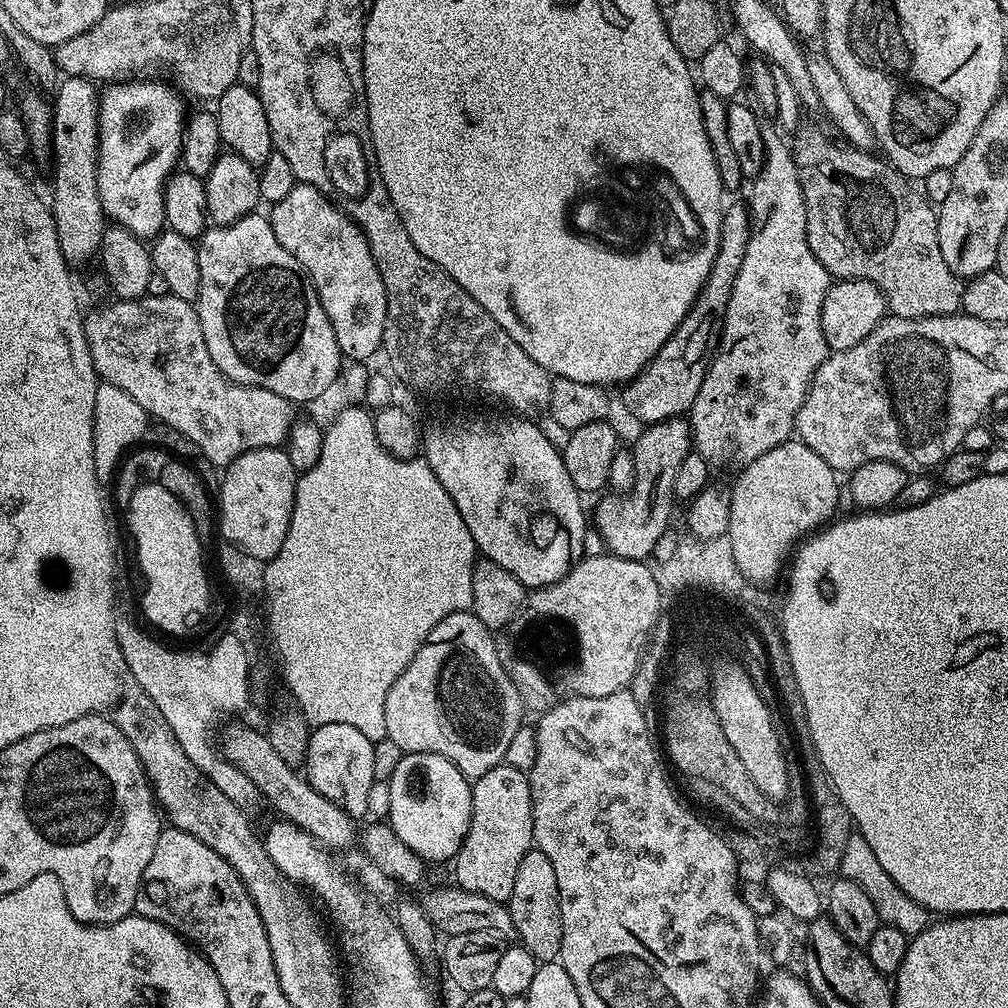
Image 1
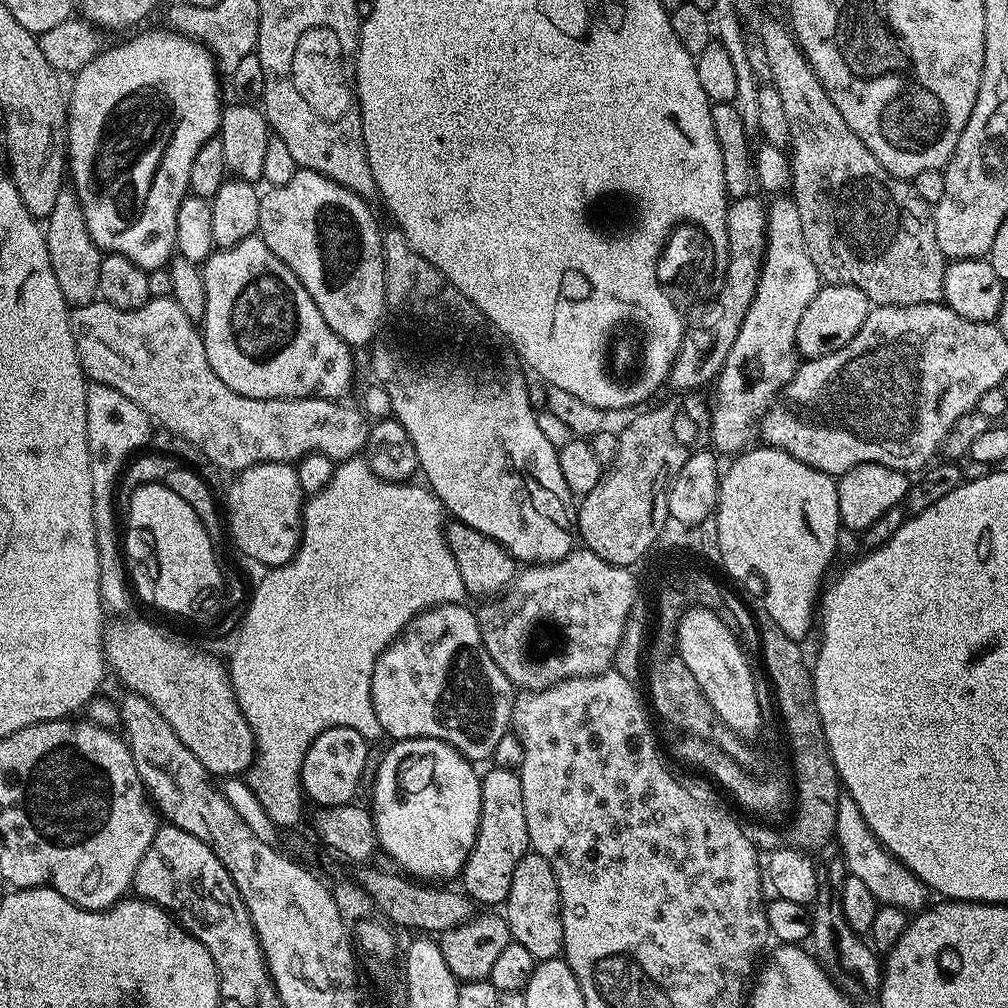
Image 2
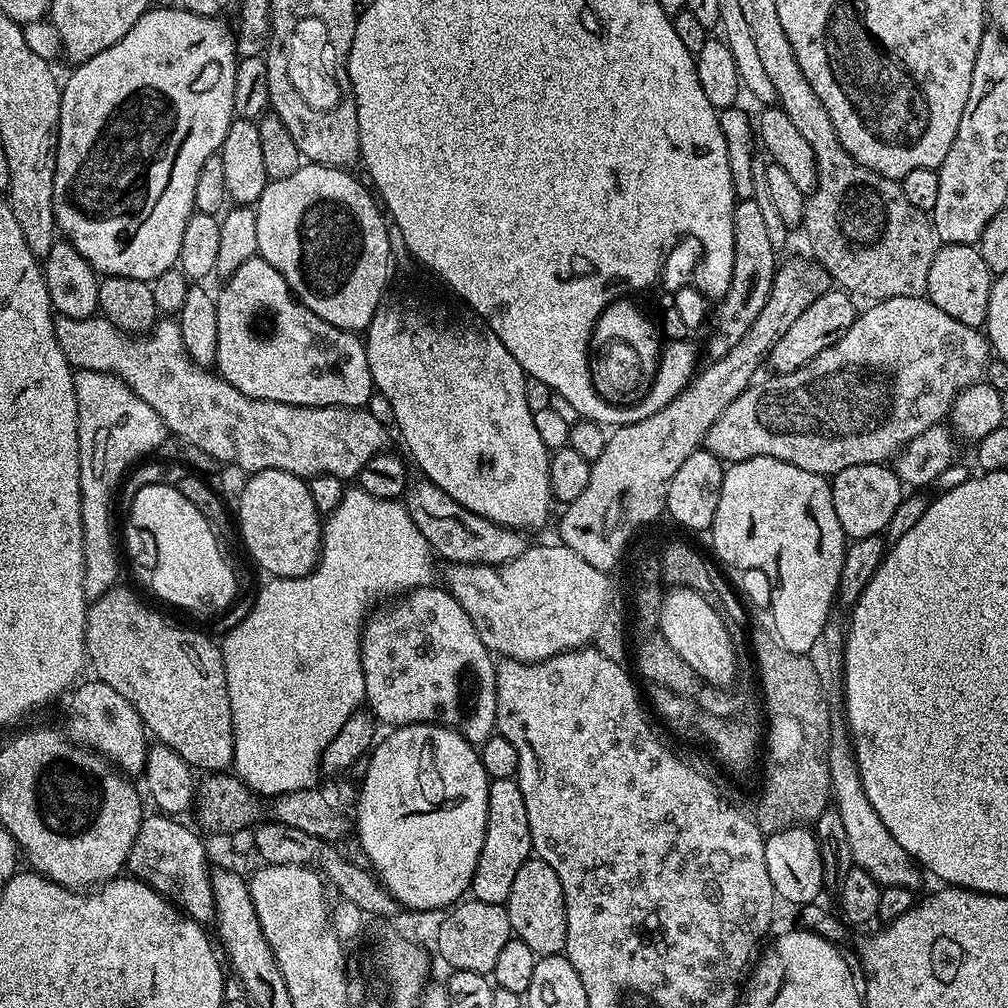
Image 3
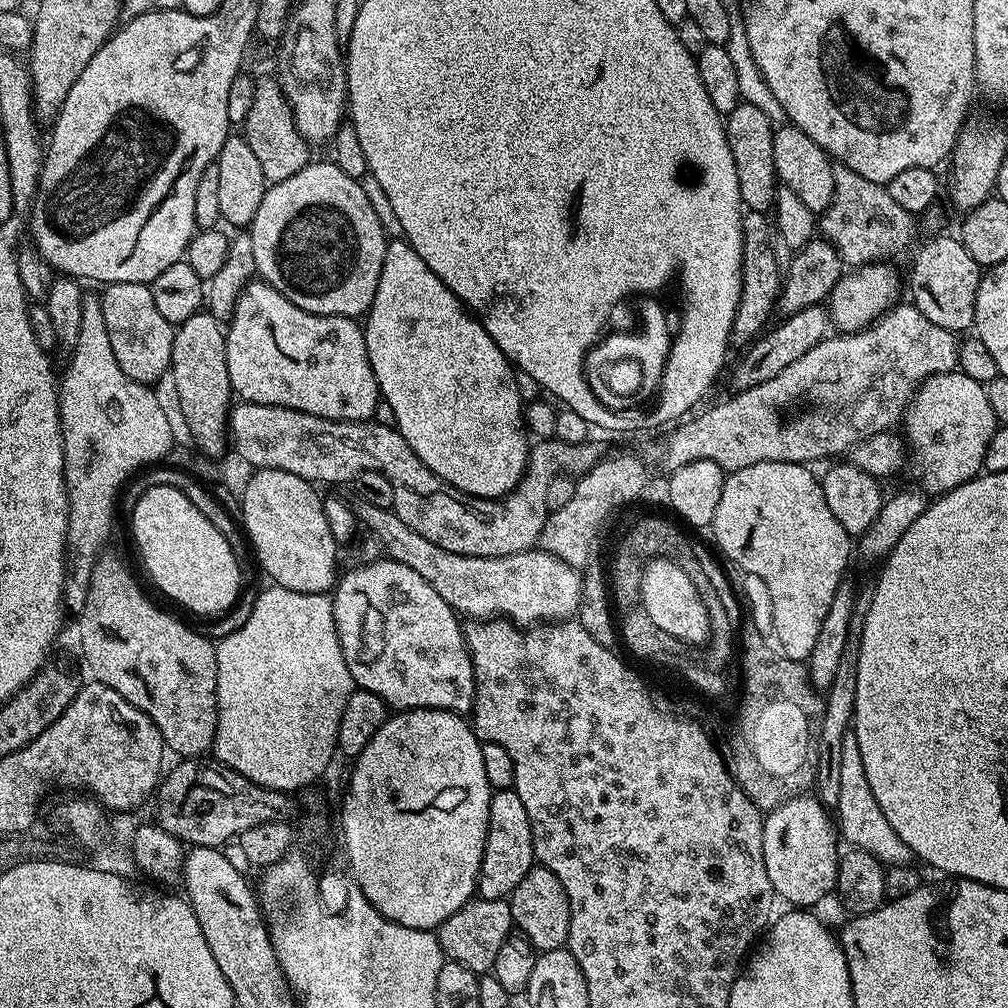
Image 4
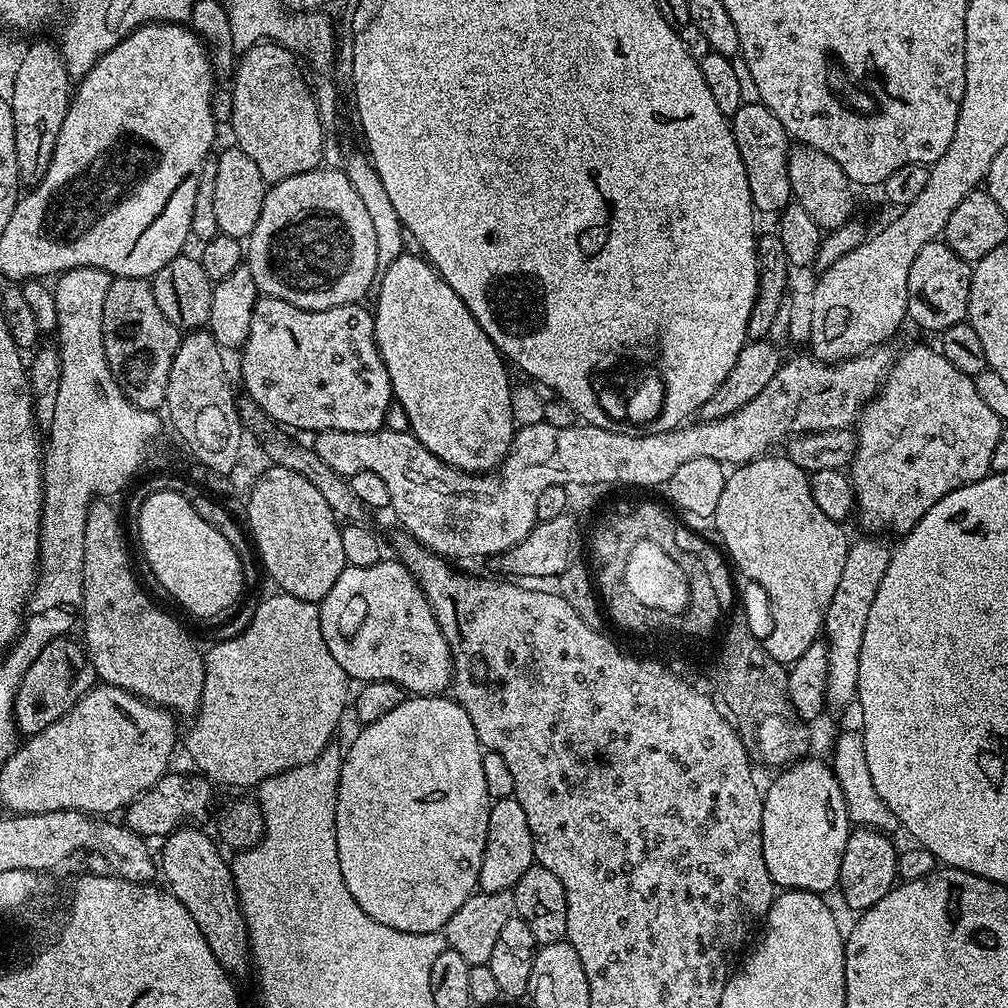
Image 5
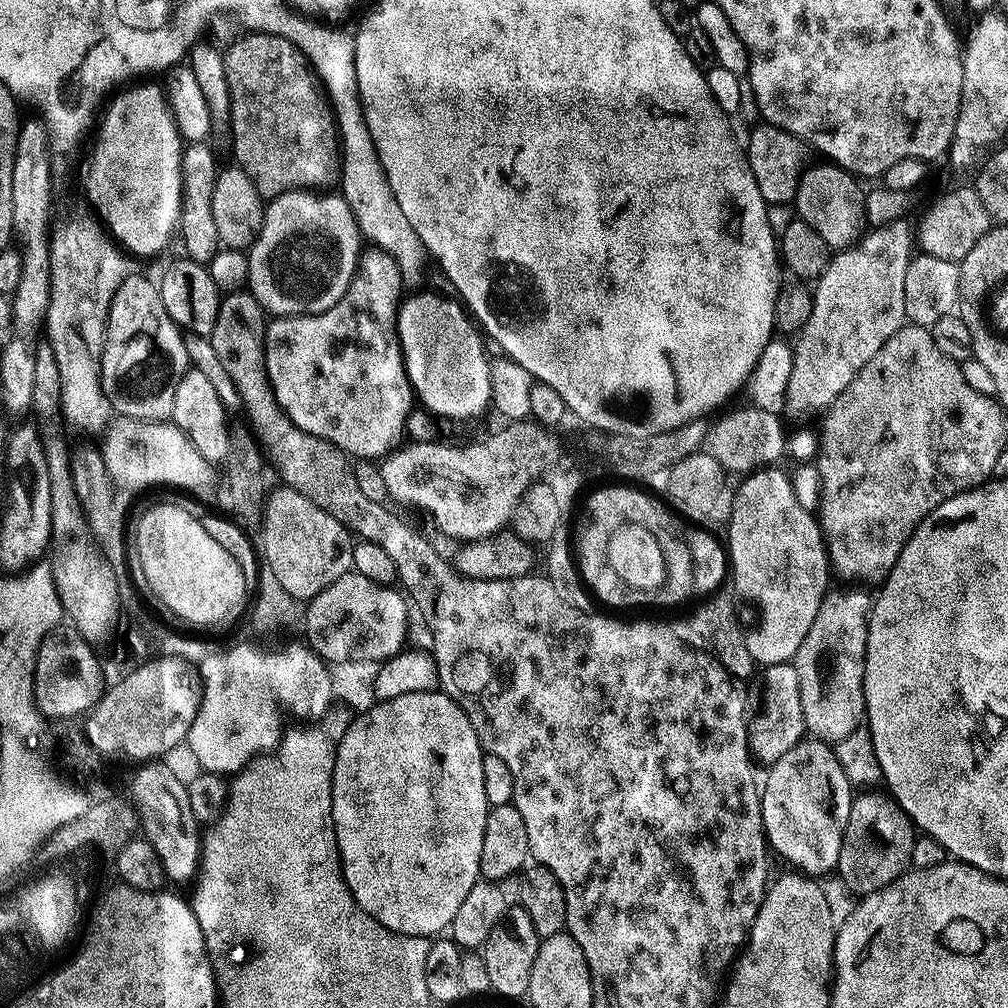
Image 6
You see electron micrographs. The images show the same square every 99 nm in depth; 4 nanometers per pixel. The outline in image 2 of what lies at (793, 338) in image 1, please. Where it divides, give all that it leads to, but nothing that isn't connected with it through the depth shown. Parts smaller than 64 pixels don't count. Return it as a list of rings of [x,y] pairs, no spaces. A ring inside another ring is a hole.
[[[786,196],[775,197],[768,209],[768,237],[762,270],[758,278],[758,286],[746,316],[742,318],[742,326],[738,330],[738,338],[734,338],[734,346],[730,346],[730,354],[726,354],[726,362],[722,366],[719,376],[714,381],[710,395],[710,444],[717,453],[732,452],[739,454],[755,445],[758,440],[758,429],[764,415],[768,413],[776,397],[794,378],[798,367],[798,353],[796,351],[796,335],[798,321],[806,306],[818,294],[822,287],[820,272],[814,266],[810,254],[806,250],[806,242],[802,238],[802,218],[798,215],[795,201]]]

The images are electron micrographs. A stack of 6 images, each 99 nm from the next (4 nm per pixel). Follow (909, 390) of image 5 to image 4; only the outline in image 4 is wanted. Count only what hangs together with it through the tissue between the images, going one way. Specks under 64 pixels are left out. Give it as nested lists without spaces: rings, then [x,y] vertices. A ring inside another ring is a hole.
[[[959,370],[943,372],[924,381],[916,389],[914,402],[908,405],[902,424],[908,427],[906,444],[910,449],[910,464],[916,467],[916,476],[924,483],[923,491],[929,494],[949,492],[977,475],[984,466],[986,446],[990,446],[990,438],[998,427],[994,410],[990,410],[987,387]]]

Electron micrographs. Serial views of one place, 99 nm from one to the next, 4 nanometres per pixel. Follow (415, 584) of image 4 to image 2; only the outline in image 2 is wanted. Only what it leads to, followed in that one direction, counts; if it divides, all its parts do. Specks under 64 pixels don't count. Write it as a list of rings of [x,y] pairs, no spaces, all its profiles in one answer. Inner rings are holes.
[[[463,603],[439,604],[437,608],[432,608],[428,612],[421,612],[420,615],[415,616],[408,623],[408,627],[401,632],[400,637],[380,655],[372,671],[371,694],[374,702],[374,714],[378,714],[378,722],[382,726],[384,736],[387,739],[390,738],[389,741],[409,740],[410,738],[438,738],[442,742],[446,742],[454,750],[458,750],[468,760],[473,762],[485,760],[485,762],[488,762],[491,761],[498,742],[502,742],[502,738],[512,728],[514,685],[512,681],[506,678],[506,674],[502,674],[502,670],[498,670],[494,658],[490,658],[490,654],[482,642],[480,621],[477,613],[474,614],[470,609],[464,607]]]

